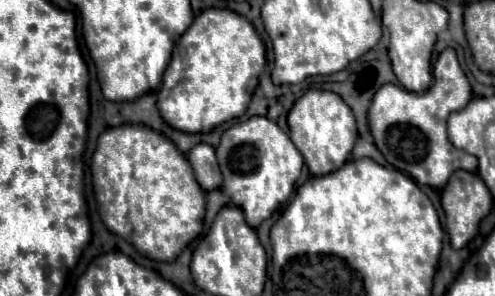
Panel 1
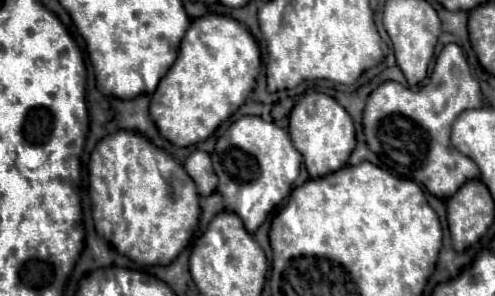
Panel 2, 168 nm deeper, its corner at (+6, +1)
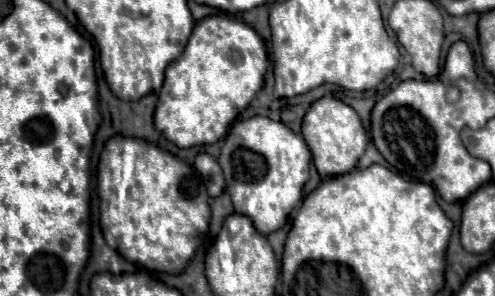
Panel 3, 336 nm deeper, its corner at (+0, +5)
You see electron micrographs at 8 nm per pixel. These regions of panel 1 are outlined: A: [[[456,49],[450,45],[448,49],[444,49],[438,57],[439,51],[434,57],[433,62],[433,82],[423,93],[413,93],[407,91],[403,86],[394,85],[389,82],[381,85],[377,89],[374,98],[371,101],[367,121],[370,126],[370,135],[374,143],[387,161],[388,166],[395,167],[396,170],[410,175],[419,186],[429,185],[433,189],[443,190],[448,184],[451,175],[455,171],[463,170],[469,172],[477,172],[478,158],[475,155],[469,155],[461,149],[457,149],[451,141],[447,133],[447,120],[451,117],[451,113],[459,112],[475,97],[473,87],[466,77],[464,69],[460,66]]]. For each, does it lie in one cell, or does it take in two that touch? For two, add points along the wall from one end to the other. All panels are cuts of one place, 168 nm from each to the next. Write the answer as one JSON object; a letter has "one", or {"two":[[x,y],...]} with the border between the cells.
{"A":"one"}

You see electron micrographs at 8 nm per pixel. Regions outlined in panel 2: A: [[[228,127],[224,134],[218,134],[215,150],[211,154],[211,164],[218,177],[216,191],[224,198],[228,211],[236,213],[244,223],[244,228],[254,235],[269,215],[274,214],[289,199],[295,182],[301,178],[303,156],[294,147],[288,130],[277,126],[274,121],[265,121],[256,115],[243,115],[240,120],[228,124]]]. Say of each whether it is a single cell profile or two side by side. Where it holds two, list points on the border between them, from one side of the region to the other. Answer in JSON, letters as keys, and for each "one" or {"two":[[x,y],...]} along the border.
{"A":"one"}

